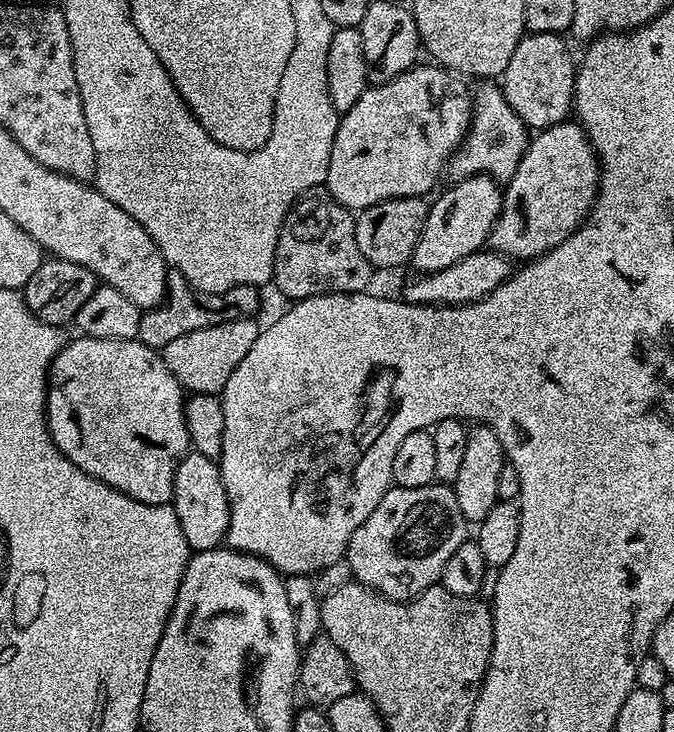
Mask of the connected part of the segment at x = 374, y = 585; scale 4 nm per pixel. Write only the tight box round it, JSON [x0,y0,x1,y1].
[346,482,470,602]

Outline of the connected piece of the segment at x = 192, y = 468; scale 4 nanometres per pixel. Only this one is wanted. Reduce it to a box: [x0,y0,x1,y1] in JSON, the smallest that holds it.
[170,450,232,553]

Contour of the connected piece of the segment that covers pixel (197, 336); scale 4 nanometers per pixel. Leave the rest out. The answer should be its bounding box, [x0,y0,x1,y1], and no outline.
[162,318,261,393]

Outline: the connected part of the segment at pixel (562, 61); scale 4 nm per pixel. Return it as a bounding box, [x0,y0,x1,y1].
[500,32,576,130]

